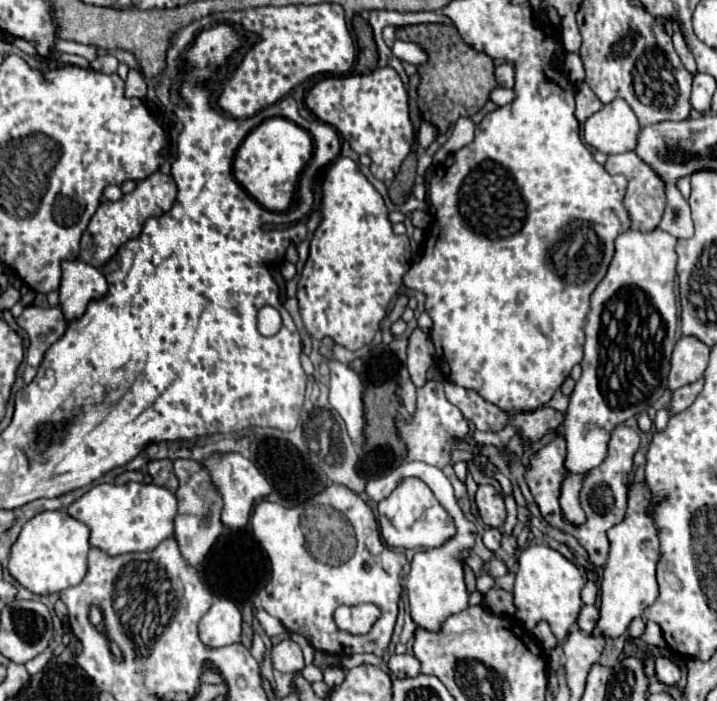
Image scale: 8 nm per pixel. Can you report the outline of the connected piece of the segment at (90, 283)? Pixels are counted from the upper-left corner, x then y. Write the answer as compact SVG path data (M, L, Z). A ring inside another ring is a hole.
M66 260L62 264L60 308L68 322L80 318L92 300L100 300L108 292L106 278L82 260Z

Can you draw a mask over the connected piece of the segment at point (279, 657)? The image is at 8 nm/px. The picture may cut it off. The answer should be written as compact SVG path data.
M284 640L276 644L270 652L270 660L272 660L272 668L278 672L298 672L300 668L304 668L302 650L292 640Z

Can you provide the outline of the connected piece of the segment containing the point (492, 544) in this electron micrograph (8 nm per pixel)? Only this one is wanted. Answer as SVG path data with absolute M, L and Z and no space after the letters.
M486 528L482 540L484 540L484 544L486 544L488 550L498 550L500 542L502 542L502 532L498 528Z

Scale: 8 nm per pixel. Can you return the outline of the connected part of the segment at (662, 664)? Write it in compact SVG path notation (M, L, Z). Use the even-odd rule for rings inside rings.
M664 656L656 658L656 662L654 662L654 674L664 684L676 684L680 680L680 668L672 660L668 660Z

